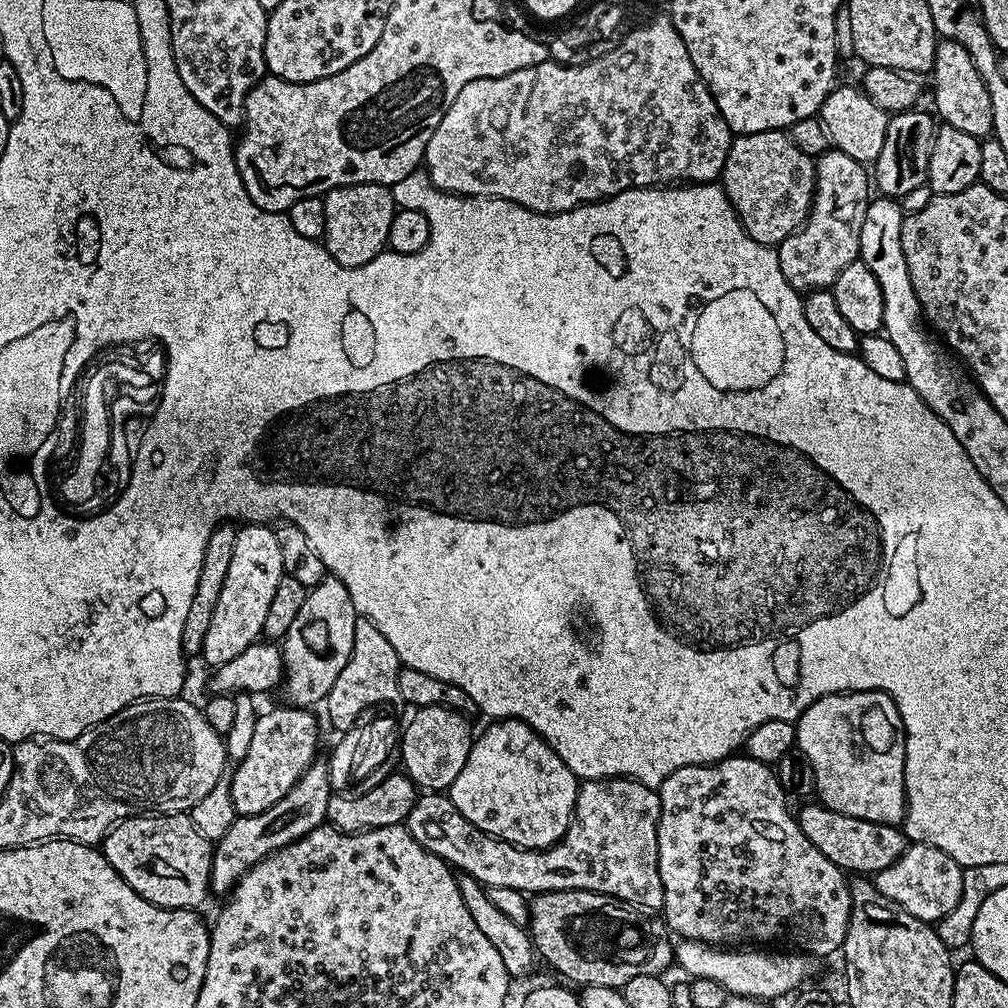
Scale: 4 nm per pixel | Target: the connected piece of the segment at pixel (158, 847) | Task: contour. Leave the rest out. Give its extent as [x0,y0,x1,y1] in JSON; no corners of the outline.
[101,813,212,910]

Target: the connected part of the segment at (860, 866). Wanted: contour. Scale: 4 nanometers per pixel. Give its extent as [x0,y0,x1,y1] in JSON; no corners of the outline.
[798,802,910,874]

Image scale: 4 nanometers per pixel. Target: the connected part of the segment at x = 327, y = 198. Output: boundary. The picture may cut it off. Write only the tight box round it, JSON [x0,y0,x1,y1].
[322,184,398,268]

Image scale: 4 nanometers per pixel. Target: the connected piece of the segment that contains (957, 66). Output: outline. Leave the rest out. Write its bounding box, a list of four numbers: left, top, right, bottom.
[930,39,994,138]

